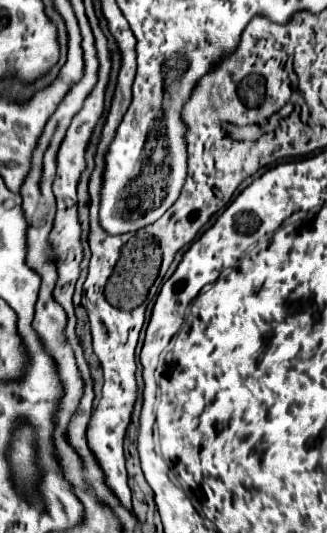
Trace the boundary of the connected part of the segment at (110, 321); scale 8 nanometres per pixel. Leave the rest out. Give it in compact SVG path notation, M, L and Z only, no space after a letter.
M91 213L91 233L89 233L89 247L91 247L91 263L89 263L89 275L83 285L83 307L89 315L91 323L91 335L93 335L93 351L99 357L105 373L105 385L103 385L103 397L91 417L87 439L89 447L95 451L103 471L105 481L113 489L113 493L119 497L119 501L131 509L131 489L127 485L127 471L125 471L125 457L123 457L123 437L125 429L131 421L133 403L137 397L137 385L135 385L135 345L139 331L145 321L145 311L149 301L145 301L145 307L137 307L137 311L121 311L119 307L113 307L105 295L105 281L109 279L109 271L113 271L117 263L117 255L121 253L121 245L125 245L125 235L109 235L99 227L99 213Z

